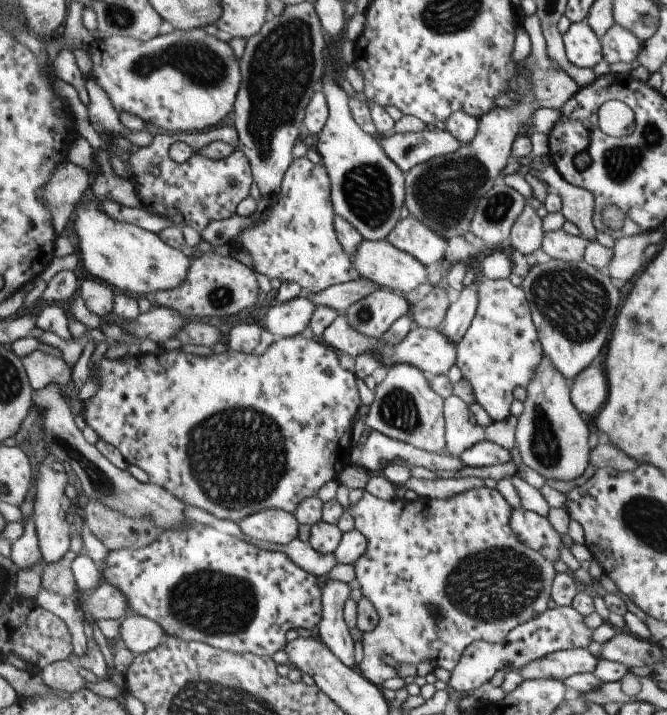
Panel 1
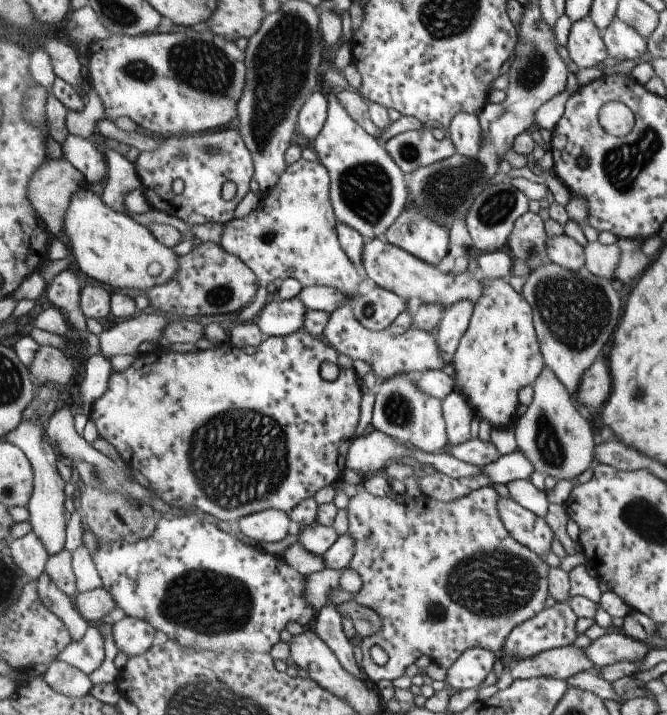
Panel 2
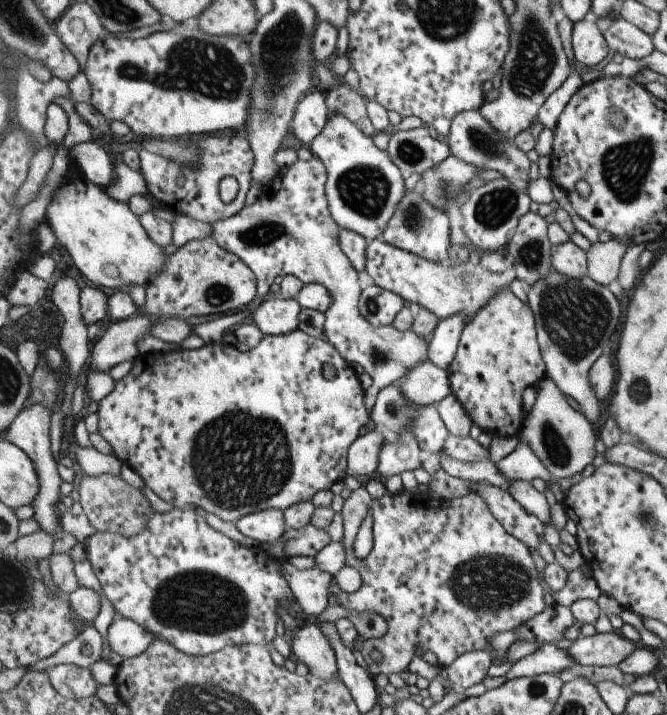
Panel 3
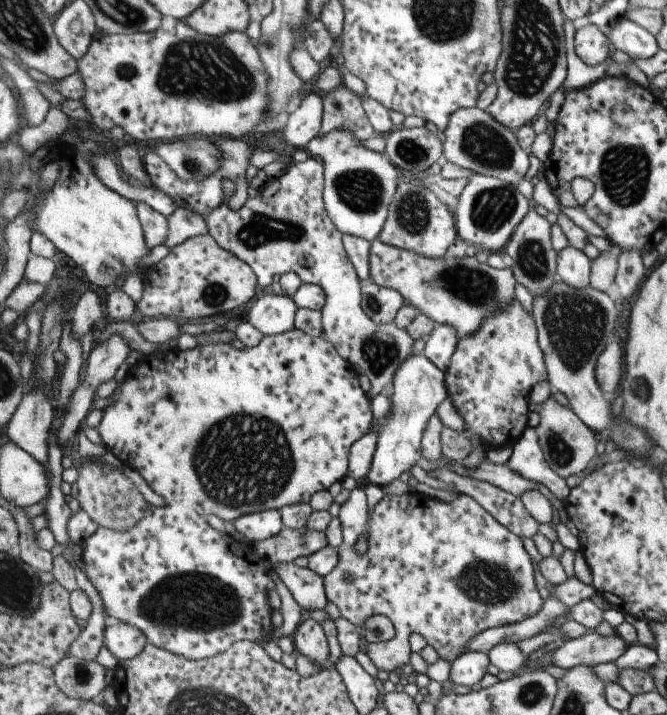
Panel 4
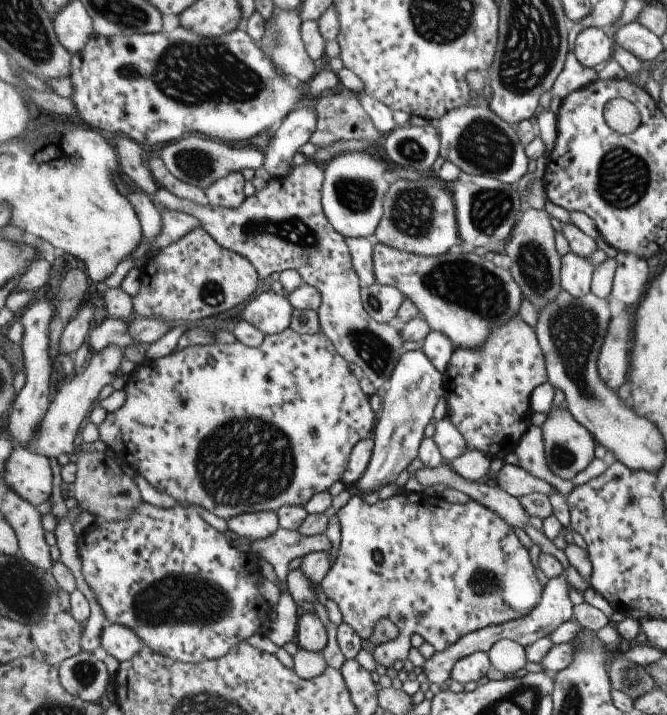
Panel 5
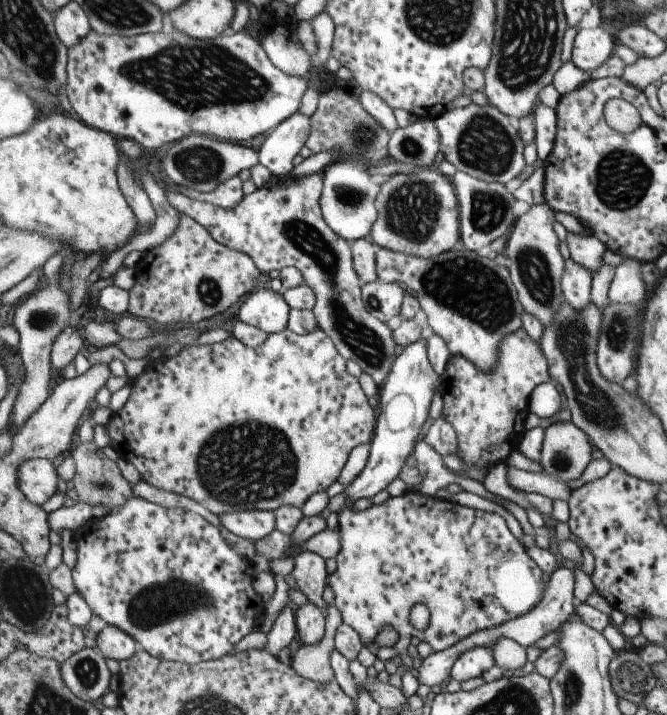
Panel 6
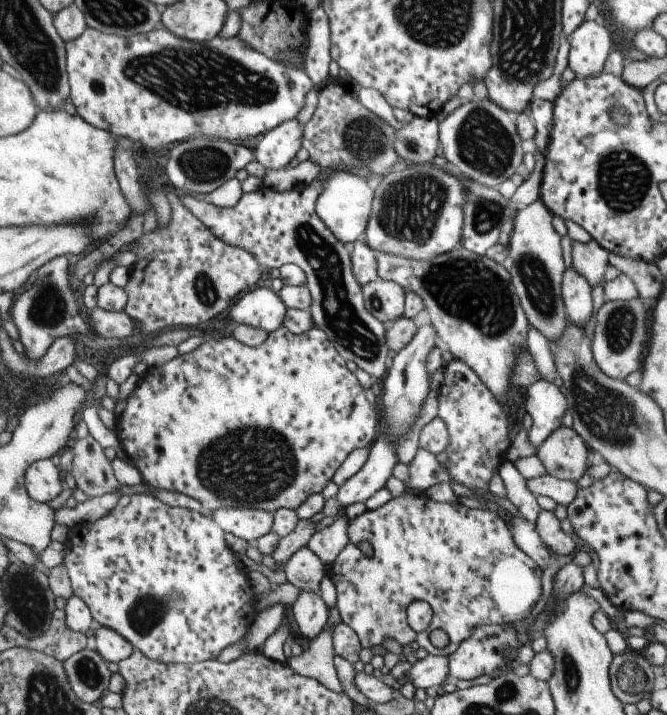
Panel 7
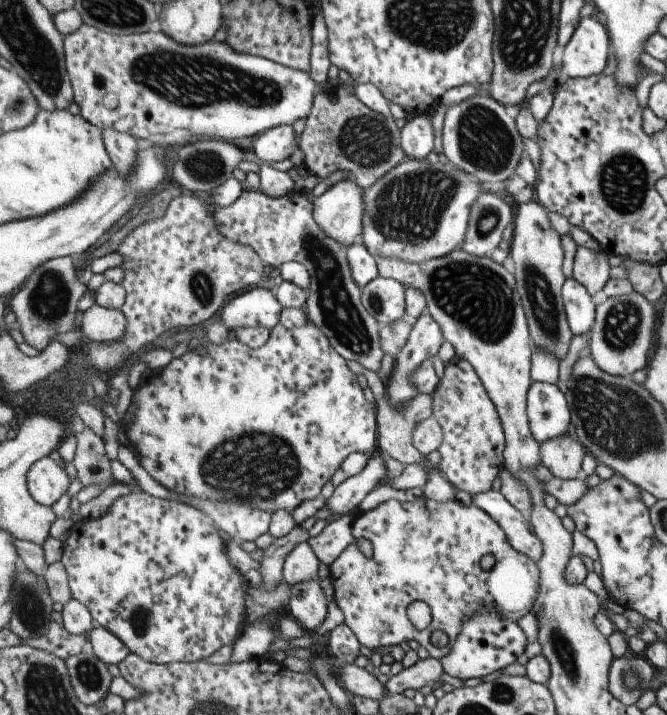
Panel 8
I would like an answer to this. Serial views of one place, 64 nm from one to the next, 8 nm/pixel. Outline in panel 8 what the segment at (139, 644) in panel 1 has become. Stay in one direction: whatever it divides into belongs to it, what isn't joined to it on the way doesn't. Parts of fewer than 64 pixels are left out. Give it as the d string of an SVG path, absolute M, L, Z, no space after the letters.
M95 625L88 635L88 640L92 645L92 650L97 654L97 658L101 658L108 665L118 665L131 654L129 646L117 634L113 634L111 630L101 626Z

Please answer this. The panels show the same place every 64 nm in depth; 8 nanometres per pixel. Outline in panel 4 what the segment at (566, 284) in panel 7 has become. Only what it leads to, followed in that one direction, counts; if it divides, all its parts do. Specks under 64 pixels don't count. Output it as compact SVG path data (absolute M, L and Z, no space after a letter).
M575 246L561 250L557 254L559 277L573 288L583 288L589 284L590 258Z

